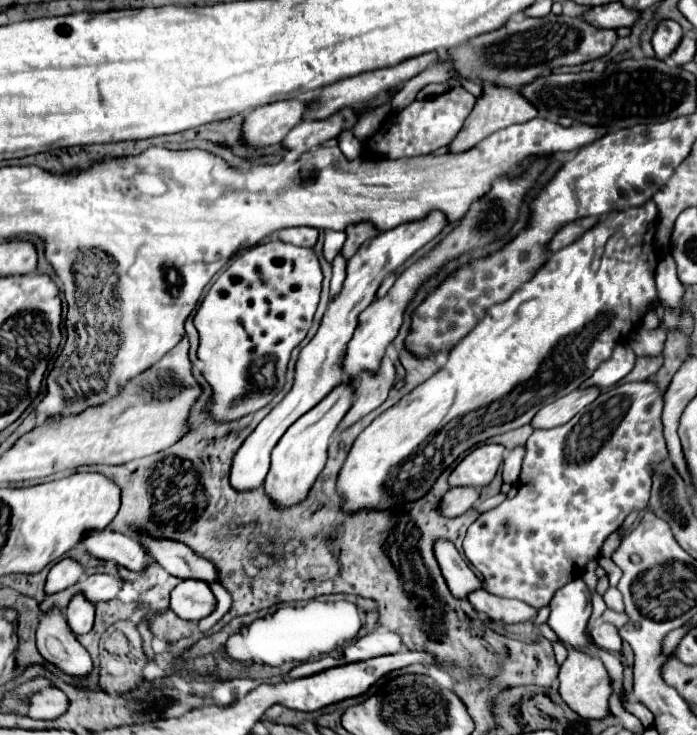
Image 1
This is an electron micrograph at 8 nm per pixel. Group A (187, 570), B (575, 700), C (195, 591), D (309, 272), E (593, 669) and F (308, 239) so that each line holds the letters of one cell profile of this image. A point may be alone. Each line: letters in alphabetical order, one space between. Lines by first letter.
A
B E
C
D
F

